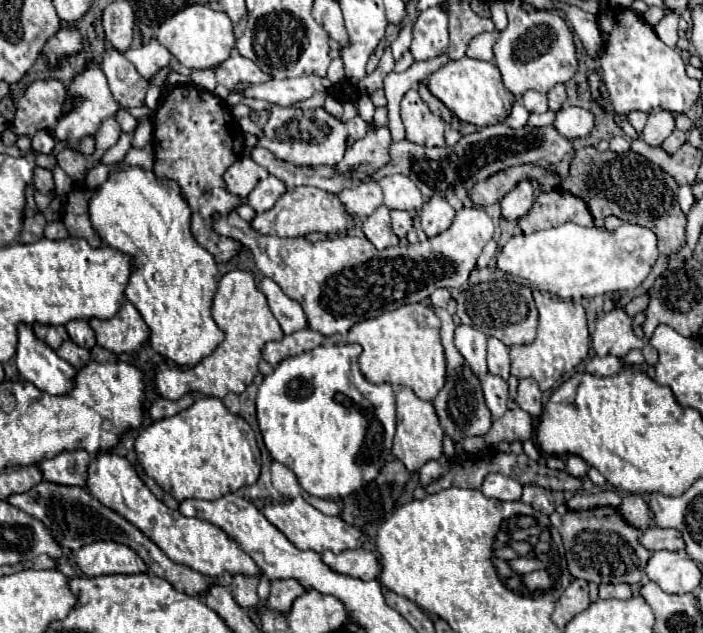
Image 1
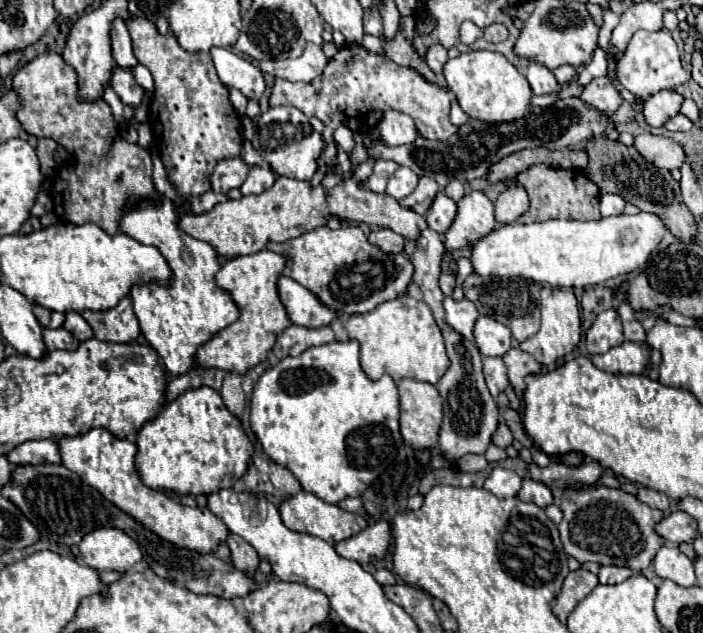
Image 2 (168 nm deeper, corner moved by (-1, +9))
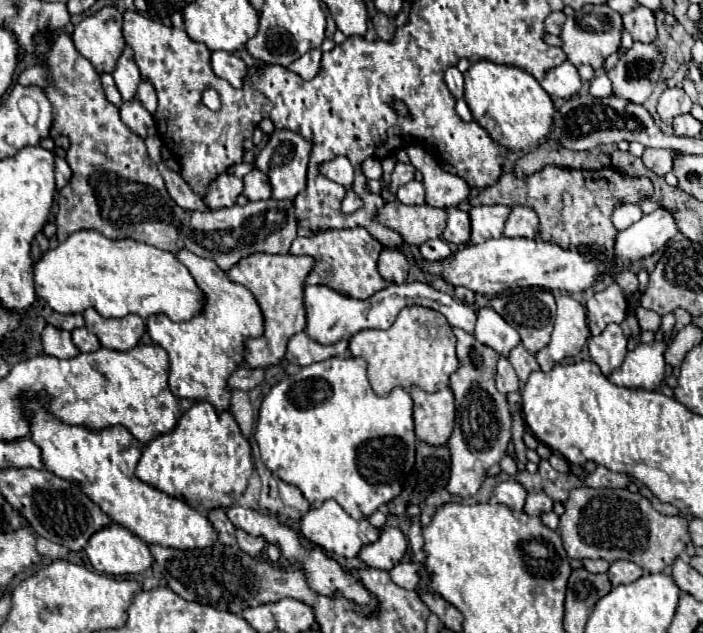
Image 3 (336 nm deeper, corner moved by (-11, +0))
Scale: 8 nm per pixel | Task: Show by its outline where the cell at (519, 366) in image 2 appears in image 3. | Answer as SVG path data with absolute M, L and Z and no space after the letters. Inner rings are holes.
M521 343L509 353L509 363L513 365L513 369L515 369L515 373L517 373L521 383L525 383L527 377L533 371L539 371L539 363L535 361L535 357Z

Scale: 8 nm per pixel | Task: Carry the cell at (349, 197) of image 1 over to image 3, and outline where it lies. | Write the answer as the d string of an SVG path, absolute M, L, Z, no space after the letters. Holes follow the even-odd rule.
M397 163L393 173L391 173L391 183L389 183L389 191L395 195L397 189L405 183L409 183L413 179L413 173L415 173L415 167L413 165L405 165L405 163Z

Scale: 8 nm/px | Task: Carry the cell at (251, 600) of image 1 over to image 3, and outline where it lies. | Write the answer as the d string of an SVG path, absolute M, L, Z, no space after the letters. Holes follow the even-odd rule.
M237 531L235 537L237 537L237 545L239 545L239 549L245 551L247 555L251 555L251 557L261 555L263 549L265 549L265 545L267 545L267 543L263 543L263 539L255 539L255 537L247 535L245 531Z

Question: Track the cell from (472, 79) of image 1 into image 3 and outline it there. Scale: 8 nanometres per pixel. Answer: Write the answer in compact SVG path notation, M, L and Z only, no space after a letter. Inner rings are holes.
M477 61L465 73L465 101L473 113L473 119L491 135L493 141L509 151L535 149L551 129L555 113L551 97L535 81L533 75L519 67L501 65L493 61Z

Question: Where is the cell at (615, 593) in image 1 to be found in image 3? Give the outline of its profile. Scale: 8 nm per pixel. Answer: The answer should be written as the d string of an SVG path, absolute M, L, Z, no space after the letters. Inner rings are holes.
M615 561L615 563L611 563L611 567L607 571L607 577L613 587L629 585L629 583L637 581L641 575L643 575L641 567L635 563L627 563L627 561Z

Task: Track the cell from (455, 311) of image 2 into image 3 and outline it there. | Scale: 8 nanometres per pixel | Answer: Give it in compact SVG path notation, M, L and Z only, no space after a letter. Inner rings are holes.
M401 283L401 285L391 285L387 287L387 291L379 291L375 293L371 299L365 301L357 301L357 299L347 299L343 295L339 295L337 291L331 291L329 287L323 285L313 285L313 287L305 287L305 311L307 311L307 333L311 335L311 339L315 339L317 343L323 345L331 345L339 339L351 339L355 333L363 331L363 329L387 329L391 327L391 323L395 321L395 317L399 315L399 311L403 307L409 305L421 305L421 307L429 307L439 311L441 315L447 317L451 327L459 327L467 333L473 333L475 329L475 321L477 321L477 313L479 307L461 303L457 299L453 299L447 293L441 293L433 287L429 287L427 283Z

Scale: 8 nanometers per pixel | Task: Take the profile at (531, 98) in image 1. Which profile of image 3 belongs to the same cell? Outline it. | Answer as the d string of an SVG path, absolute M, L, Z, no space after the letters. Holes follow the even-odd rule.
M561 63L559 67L553 67L551 71L547 71L547 75L541 81L541 87L551 97L569 99L581 89L581 79L577 69L571 63Z

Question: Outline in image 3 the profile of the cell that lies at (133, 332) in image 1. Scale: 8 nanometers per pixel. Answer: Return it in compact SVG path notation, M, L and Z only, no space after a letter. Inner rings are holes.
M87 309L83 313L83 319L87 329L99 337L101 345L115 351L131 351L145 333L145 321L139 315L107 319L97 311Z

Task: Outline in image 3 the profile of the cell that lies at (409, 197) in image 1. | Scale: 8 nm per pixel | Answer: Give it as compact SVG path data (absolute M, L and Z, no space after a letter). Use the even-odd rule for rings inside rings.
M409 181L397 191L397 199L405 205L423 205L425 203L425 189L421 181Z

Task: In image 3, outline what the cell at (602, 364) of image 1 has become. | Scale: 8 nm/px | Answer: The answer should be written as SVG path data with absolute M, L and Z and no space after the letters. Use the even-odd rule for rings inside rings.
M671 333L651 345L637 345L633 351L627 353L623 365L609 375L611 383L629 389L659 389L665 375L663 355L669 347L669 341Z

